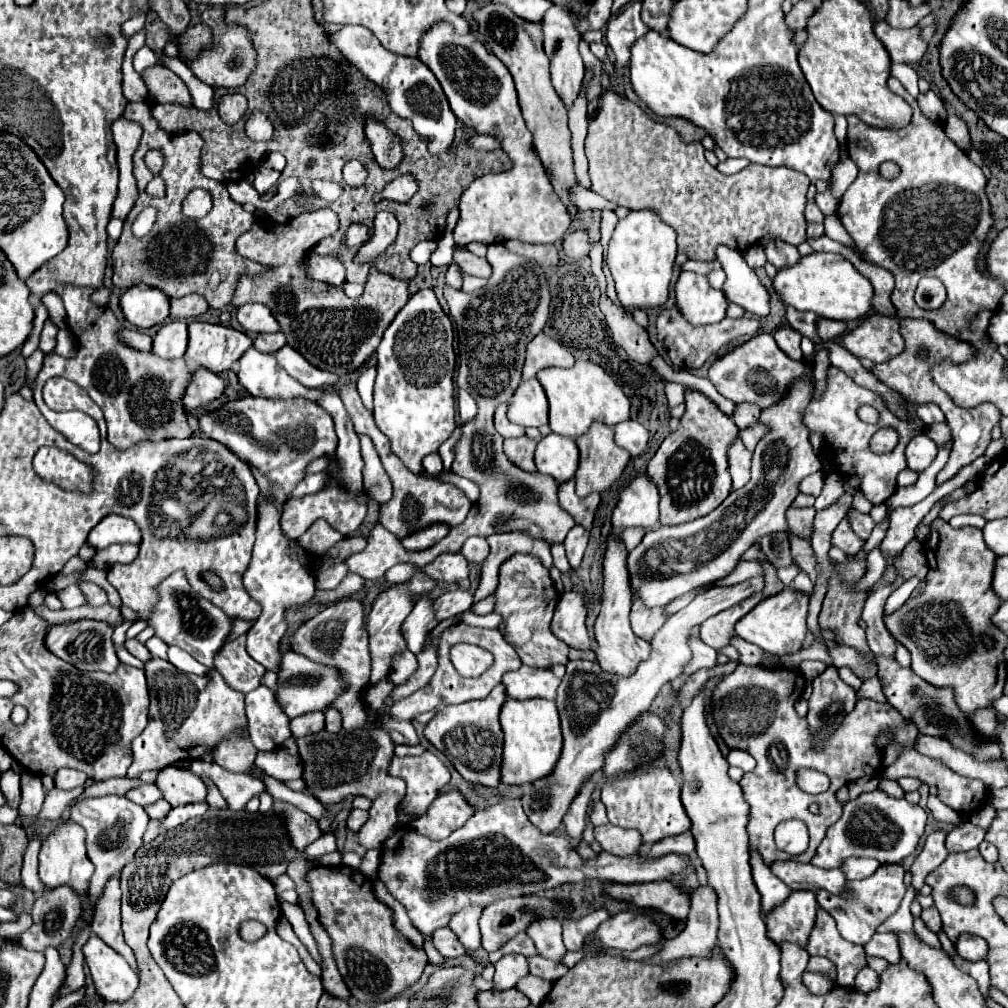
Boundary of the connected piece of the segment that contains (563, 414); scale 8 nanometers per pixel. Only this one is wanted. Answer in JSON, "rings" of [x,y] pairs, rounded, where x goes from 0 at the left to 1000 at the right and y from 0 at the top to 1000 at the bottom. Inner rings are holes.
{"rings":[[[572,357],[566,365],[539,365],[533,369],[543,397],[545,397],[545,423],[551,431],[572,435],[588,417],[610,423],[624,415],[624,397],[616,383],[594,363],[582,357]]]}

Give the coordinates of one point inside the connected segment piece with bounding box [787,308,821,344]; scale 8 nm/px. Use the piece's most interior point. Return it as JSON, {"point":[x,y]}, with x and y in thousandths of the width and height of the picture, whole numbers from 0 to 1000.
{"point":[798,319]}

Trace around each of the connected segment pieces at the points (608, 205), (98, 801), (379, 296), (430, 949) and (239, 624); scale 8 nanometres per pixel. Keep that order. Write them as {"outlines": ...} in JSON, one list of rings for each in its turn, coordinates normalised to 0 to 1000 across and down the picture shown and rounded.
{"outlines":[[[[574,185],[572,192],[570,192],[570,202],[572,202],[576,208],[603,207],[609,209],[613,205],[611,202],[608,202],[608,200],[604,200],[587,188],[578,187],[578,185]]],[[[100,790],[100,792],[86,792],[74,798],[70,804],[70,813],[82,819],[82,823],[86,825],[86,849],[92,855],[94,865],[88,873],[84,889],[88,897],[94,899],[106,875],[132,853],[134,845],[142,837],[142,827],[146,823],[148,810],[140,800],[130,798],[124,790]]],[[[326,206],[303,208],[283,224],[273,224],[267,218],[253,218],[247,230],[235,238],[235,250],[255,262],[265,264],[261,272],[241,272],[231,292],[231,304],[241,300],[259,300],[269,310],[285,335],[285,341],[293,345],[303,357],[318,367],[326,367],[342,375],[354,369],[372,349],[394,310],[406,298],[406,278],[392,276],[388,272],[368,266],[362,288],[356,296],[344,296],[338,286],[309,278],[303,270],[305,250],[322,234],[328,234],[336,226],[336,216]]],[[[428,928],[420,929],[421,930],[421,942],[425,948],[425,953],[428,956],[438,958],[441,954],[441,951],[436,946],[433,940],[428,935]]],[[[229,613],[229,629],[225,631],[225,637],[229,637],[229,635],[233,635],[239,627],[245,627],[249,623],[249,619],[247,617],[243,617],[243,615],[237,615],[237,613]]]]}

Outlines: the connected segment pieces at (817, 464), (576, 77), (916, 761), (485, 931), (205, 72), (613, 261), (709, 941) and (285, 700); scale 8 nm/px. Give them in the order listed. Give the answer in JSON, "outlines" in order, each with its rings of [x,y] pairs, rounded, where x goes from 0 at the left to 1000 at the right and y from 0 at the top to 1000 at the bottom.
{"outlines":[[[[793,379],[793,383],[785,387],[785,395],[777,395],[773,403],[765,403],[765,407],[755,409],[753,419],[759,421],[763,429],[751,438],[747,446],[745,478],[741,482],[727,486],[717,496],[717,500],[711,502],[711,506],[697,514],[644,526],[636,540],[624,548],[622,563],[626,569],[626,583],[628,589],[632,585],[632,591],[642,601],[660,601],[672,591],[719,573],[729,565],[739,546],[743,546],[755,532],[773,526],[781,526],[789,559],[803,570],[809,580],[810,551],[805,539],[785,530],[779,518],[779,506],[793,490],[791,480],[799,472],[816,464],[813,452],[807,448],[801,425],[793,415],[793,411],[797,411],[797,403],[801,403],[801,395],[805,395],[803,389],[805,383],[801,383],[801,379]]],[[[547,6],[539,18],[539,46],[541,46],[541,54],[547,60],[547,81],[551,91],[557,95],[559,103],[563,107],[568,105],[568,101],[572,99],[576,81],[578,81],[578,60],[576,54],[572,50],[574,46],[574,32],[570,30],[570,20],[576,18],[576,14],[563,14],[563,10],[559,10],[559,6]]],[[[902,744],[900,748],[894,748],[893,751],[882,761],[876,764],[876,771],[884,774],[890,774],[897,770],[912,772],[912,774],[920,774],[922,780],[930,782],[930,790],[936,798],[951,799],[951,806],[967,806],[969,802],[974,802],[977,798],[975,794],[979,794],[979,782],[973,774],[963,774],[963,772],[955,772],[947,766],[943,766],[939,760],[920,752],[920,750],[912,750],[908,744]]],[[[515,889],[515,891],[503,891],[493,893],[487,899],[483,899],[477,907],[475,921],[477,921],[477,937],[483,944],[495,942],[501,935],[511,931],[515,925],[521,925],[525,917],[529,917],[535,911],[555,911],[561,913],[566,905],[566,895],[563,893],[545,893],[545,891],[533,891],[533,889]]],[[[217,8],[217,12],[207,12],[205,24],[211,28],[211,48],[201,50],[199,58],[188,62],[188,67],[191,69],[191,73],[201,79],[203,83],[211,85],[211,87],[237,87],[243,83],[249,67],[253,67],[253,50],[249,46],[249,38],[245,34],[243,28],[239,26],[231,26],[231,24],[223,24],[221,22],[221,10]]],[[[646,206],[624,208],[624,212],[612,220],[602,242],[602,262],[618,304],[656,304],[662,298],[666,270],[672,254],[670,234],[670,228],[660,222]]],[[[693,879],[686,891],[686,903],[680,923],[662,933],[658,942],[644,950],[646,956],[658,956],[670,950],[705,950],[711,937],[711,899],[709,885],[703,879]]],[[[285,645],[281,649],[281,657],[277,661],[275,671],[277,671],[277,675],[275,675],[273,694],[287,712],[293,712],[293,710],[299,710],[299,708],[305,708],[311,704],[322,704],[324,696],[328,696],[328,692],[332,692],[332,688],[336,688],[336,685],[340,685],[340,681],[336,681],[336,673],[334,673],[332,665],[328,665],[326,661],[316,661],[289,645]]]]}

